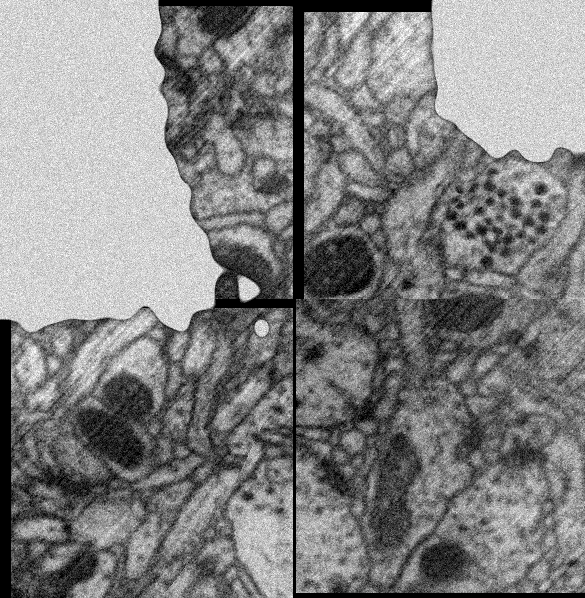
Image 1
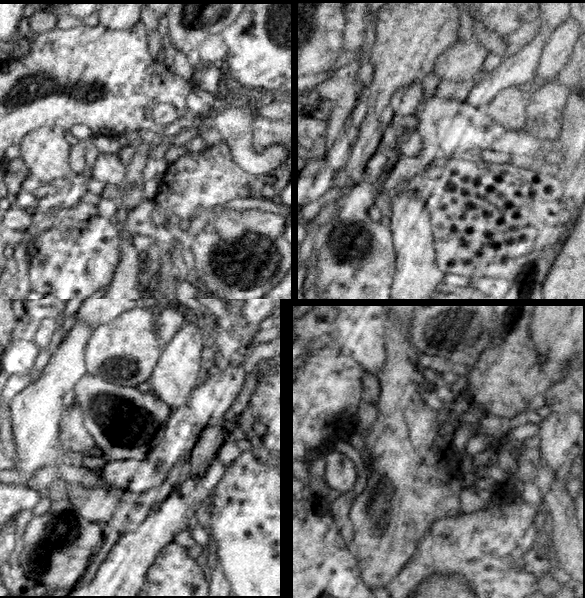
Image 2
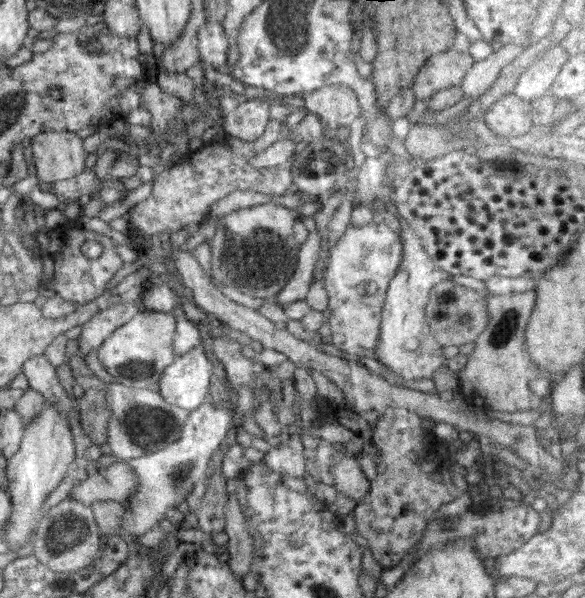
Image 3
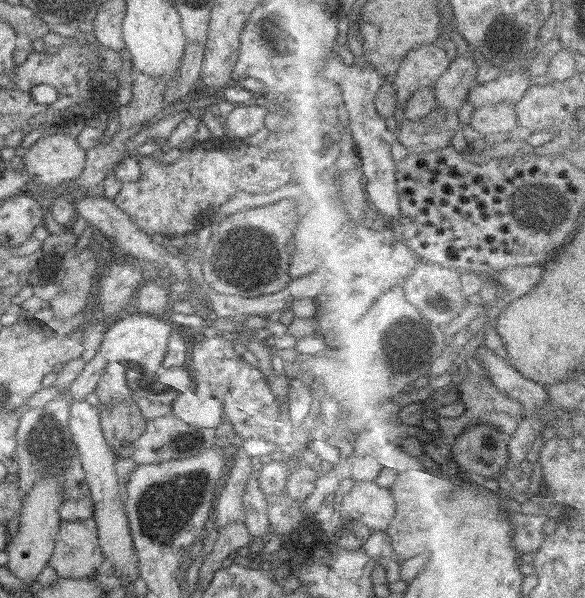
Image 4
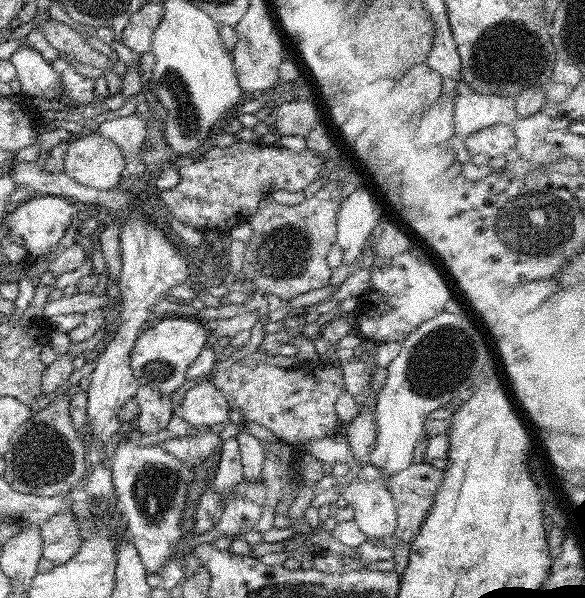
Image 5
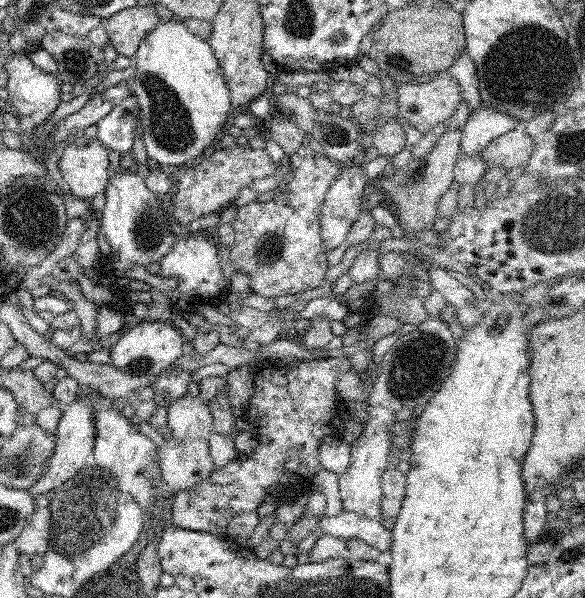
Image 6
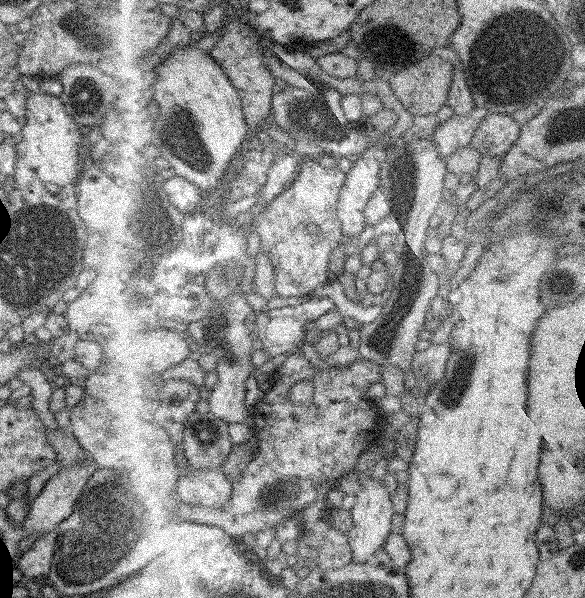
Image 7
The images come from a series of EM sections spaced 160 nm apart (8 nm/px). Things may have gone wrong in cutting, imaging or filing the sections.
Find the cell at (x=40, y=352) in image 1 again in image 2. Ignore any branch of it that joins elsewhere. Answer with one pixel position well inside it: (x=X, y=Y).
(x=20, y=359)

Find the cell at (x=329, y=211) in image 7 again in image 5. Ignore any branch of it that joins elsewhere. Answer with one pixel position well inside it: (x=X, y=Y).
(x=287, y=255)

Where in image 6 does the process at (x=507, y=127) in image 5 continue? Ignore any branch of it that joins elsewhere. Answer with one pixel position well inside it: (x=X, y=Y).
(x=512, y=151)

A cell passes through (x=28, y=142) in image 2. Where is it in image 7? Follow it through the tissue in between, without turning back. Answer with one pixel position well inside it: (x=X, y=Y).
(x=102, y=206)

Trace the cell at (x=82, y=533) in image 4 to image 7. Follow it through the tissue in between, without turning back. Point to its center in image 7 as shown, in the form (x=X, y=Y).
(x=37, y=563)

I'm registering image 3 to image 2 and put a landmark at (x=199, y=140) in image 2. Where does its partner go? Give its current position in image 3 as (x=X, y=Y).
(x=201, y=136)

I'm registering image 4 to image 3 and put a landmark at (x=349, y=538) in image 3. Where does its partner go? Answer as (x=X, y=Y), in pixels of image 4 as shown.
(x=365, y=550)

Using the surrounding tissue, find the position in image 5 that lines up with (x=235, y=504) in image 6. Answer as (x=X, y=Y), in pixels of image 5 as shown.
(x=247, y=509)

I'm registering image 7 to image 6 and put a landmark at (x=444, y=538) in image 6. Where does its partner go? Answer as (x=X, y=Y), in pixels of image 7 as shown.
(x=453, y=540)

